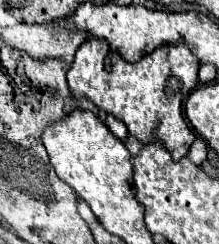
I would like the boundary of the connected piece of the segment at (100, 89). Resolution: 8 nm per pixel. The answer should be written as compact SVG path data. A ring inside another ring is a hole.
M89 38L79 46L67 72L67 82L73 96L89 98L95 106L125 122L131 136L143 144L159 138L165 142L173 160L181 160L197 138L185 122L181 106L199 82L199 66L201 64L187 46L161 46L143 56L139 62L129 64L119 58L119 54L111 52L105 40ZM105 56L111 56L111 70L105 70Z

